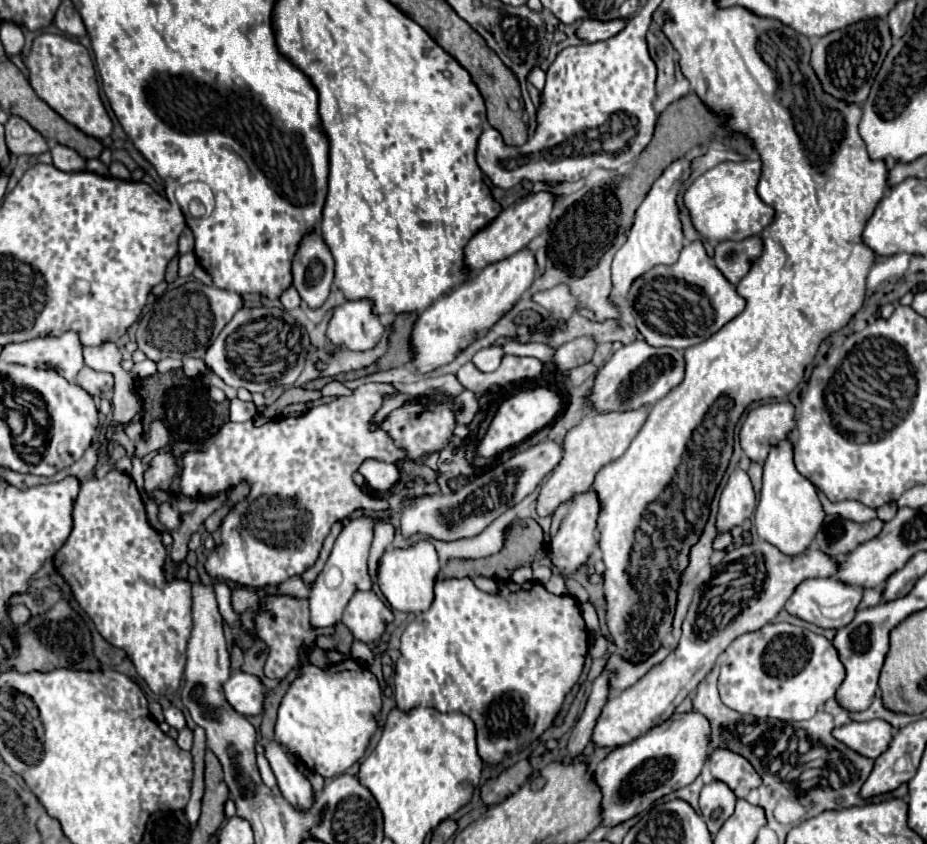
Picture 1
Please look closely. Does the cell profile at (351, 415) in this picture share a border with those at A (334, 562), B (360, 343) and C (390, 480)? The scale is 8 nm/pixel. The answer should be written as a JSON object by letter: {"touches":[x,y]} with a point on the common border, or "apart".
{"A":{"touches":[363,513]},"B":"apart","C":{"touches":[377,460]}}

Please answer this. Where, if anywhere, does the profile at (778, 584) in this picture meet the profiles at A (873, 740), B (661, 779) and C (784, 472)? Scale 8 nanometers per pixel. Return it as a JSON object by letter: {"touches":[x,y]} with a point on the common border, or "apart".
{"A":"apart","B":{"touches":[646,732]},"C":{"touches":[780,550]}}

